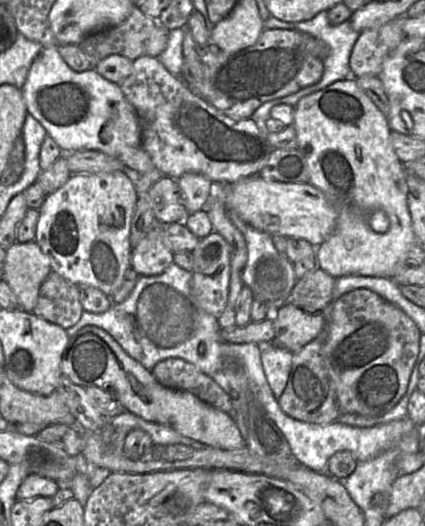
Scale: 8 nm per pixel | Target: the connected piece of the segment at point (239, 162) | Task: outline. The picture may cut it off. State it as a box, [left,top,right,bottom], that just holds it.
[119,55,274,183]

